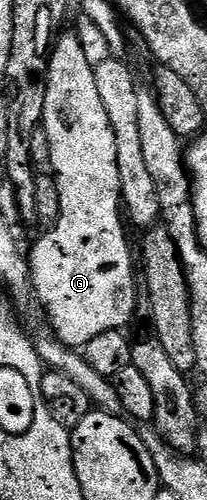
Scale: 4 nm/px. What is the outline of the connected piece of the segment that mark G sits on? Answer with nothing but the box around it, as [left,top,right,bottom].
[28,32,140,348]

